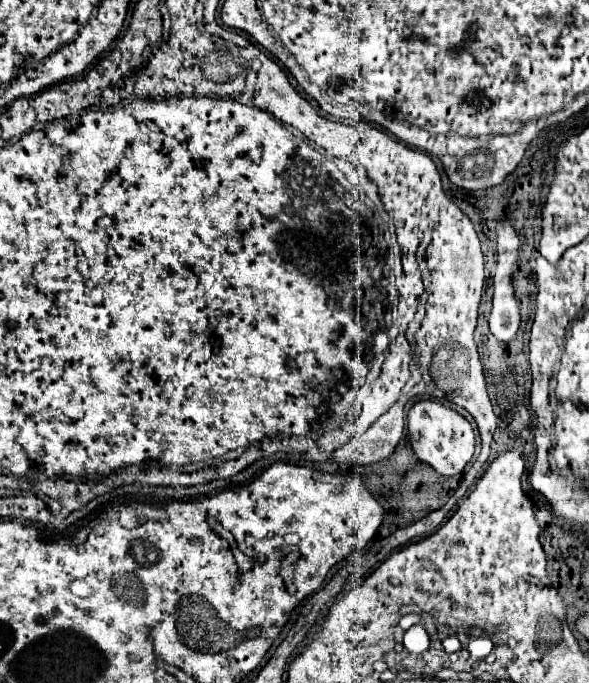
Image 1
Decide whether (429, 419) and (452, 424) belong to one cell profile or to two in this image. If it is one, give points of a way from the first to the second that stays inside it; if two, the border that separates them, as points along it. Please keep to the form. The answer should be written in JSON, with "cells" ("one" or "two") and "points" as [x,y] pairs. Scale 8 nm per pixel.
{"cells":"one","points":[[427,421]]}

